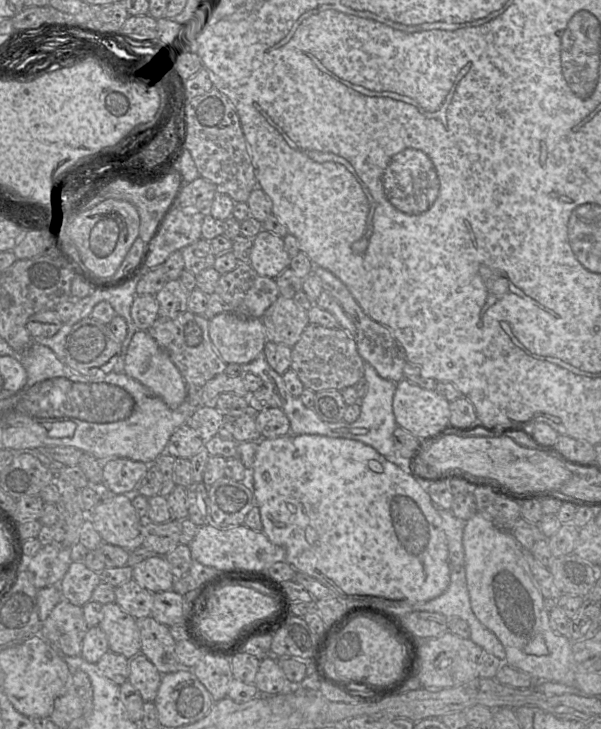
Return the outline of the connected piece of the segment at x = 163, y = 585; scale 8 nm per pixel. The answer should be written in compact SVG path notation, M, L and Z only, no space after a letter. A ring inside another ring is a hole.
M153 556L136 564L133 580L152 594L173 589L175 577L164 556Z

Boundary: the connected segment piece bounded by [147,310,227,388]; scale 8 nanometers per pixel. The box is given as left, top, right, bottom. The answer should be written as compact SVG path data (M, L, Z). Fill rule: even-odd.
M188 310L175 318L158 317L147 330L158 345L167 352L178 368L187 388L203 386L207 381L225 371L226 364L215 351L209 336L209 320Z

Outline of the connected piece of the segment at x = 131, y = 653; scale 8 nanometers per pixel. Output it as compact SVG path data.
M118 604L102 606L99 627L105 632L109 649L131 659L141 653L141 638L137 620L126 613Z

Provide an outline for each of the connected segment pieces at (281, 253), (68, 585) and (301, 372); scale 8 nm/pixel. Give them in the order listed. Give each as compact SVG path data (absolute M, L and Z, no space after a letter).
M262 230L253 239L250 265L259 275L275 279L290 263L282 237Z
M72 561L59 583L62 599L83 607L92 600L95 588L101 583L100 573L89 569L83 561Z
M309 323L299 341L292 347L291 369L295 371L304 387L314 392L342 390L355 386L364 378L365 361L360 356L355 338L339 328L326 328Z

